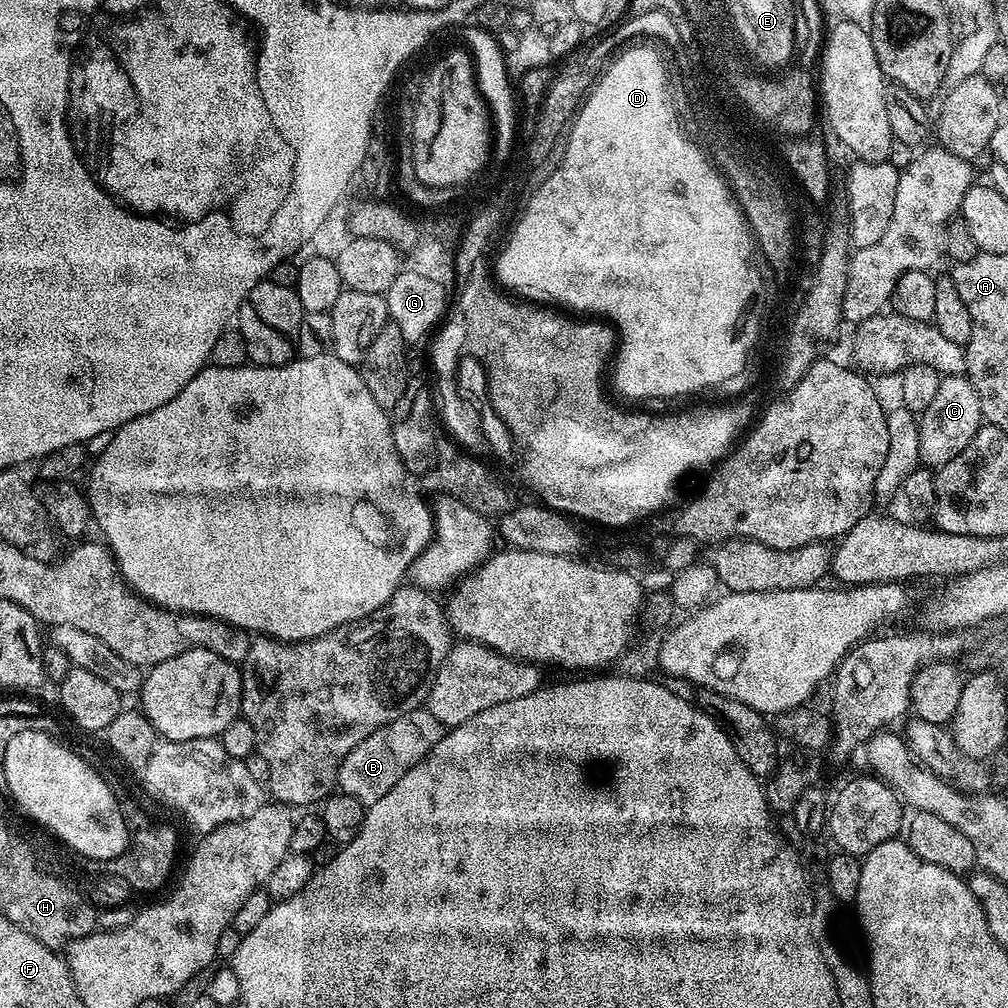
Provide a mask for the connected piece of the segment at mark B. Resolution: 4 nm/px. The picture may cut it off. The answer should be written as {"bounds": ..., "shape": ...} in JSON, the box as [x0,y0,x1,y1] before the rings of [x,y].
{"bounds":[336,706,445,806],"shape":[[[424,706],[394,718],[394,722],[386,722],[386,726],[374,730],[370,738],[362,738],[362,742],[358,742],[358,746],[346,754],[336,775],[339,791],[350,794],[350,798],[358,798],[358,802],[365,806],[378,802],[378,798],[387,794],[394,787],[394,782],[406,774],[406,770],[418,766],[418,762],[422,762],[422,758],[426,758],[426,754],[438,746],[445,731],[444,725]]]}

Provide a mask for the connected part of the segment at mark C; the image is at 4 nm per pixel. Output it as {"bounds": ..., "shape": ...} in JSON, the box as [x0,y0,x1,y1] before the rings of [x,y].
{"bounds":[918,375,984,470],"shape":[[[967,375],[945,376],[941,379],[930,406],[926,406],[926,410],[919,413],[918,419],[920,421],[918,434],[920,463],[936,470],[941,464],[950,462],[950,458],[962,454],[966,446],[970,446],[970,438],[978,434],[984,415],[980,409],[978,394]]]}

